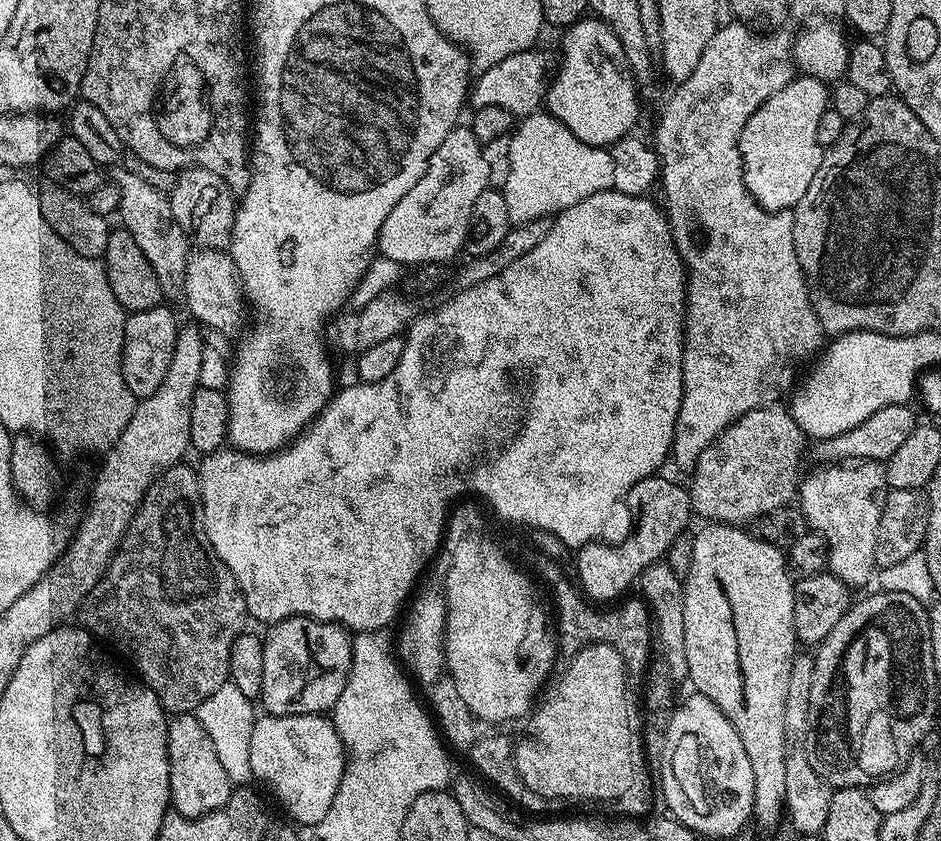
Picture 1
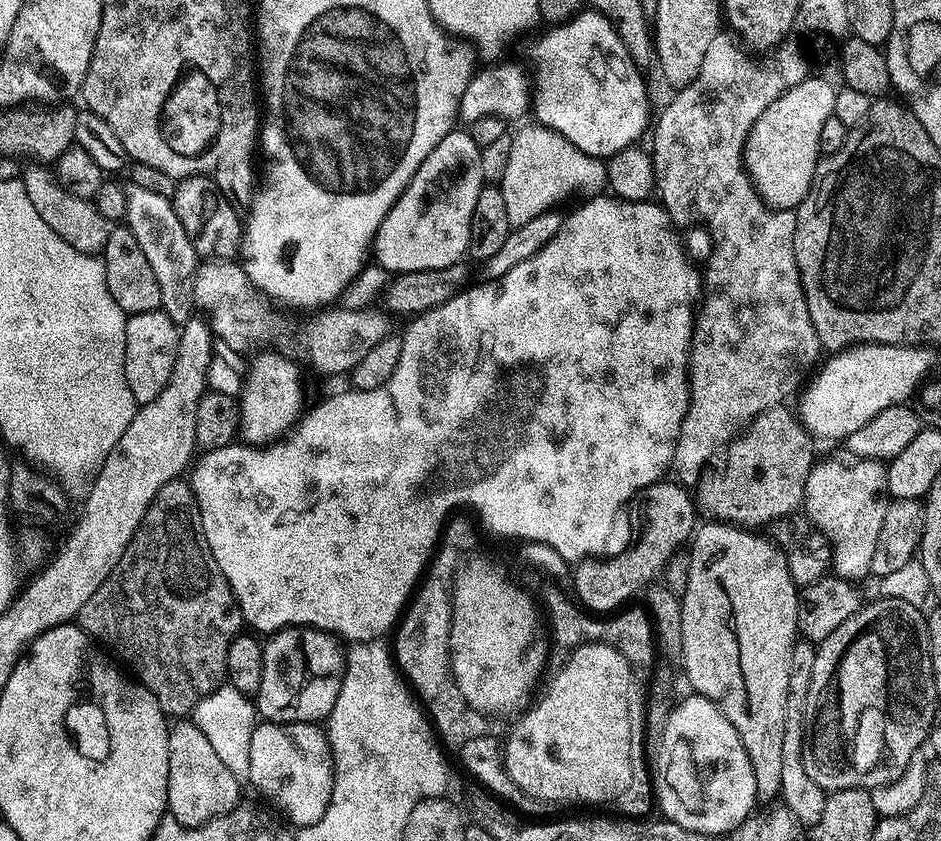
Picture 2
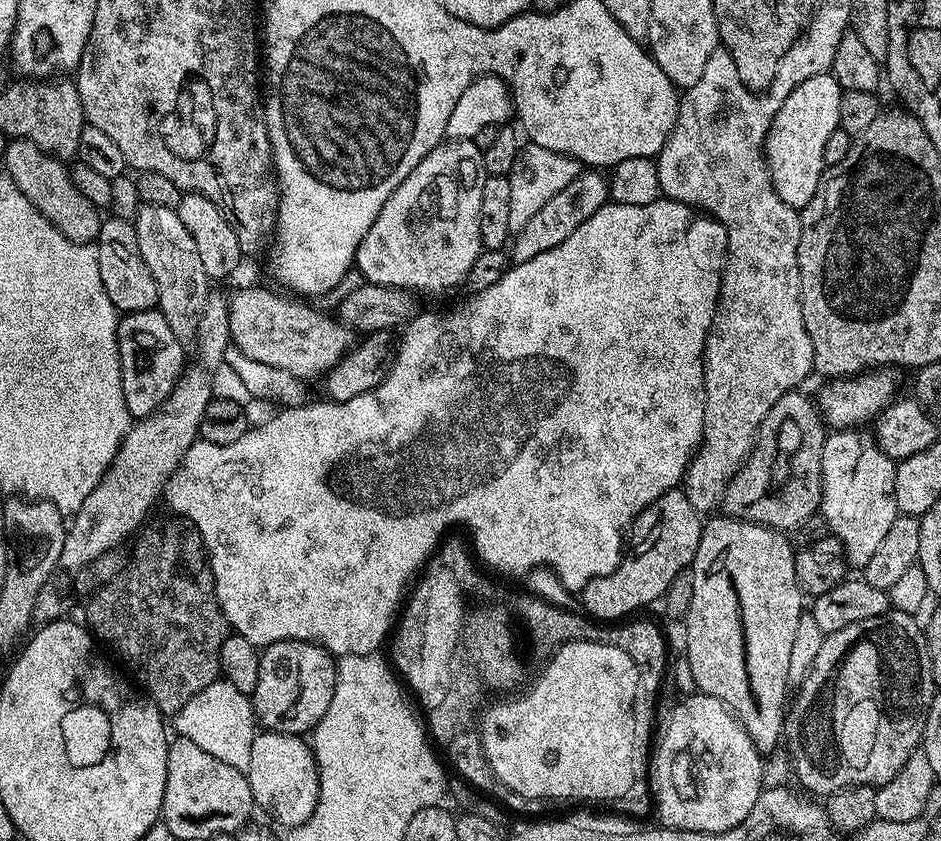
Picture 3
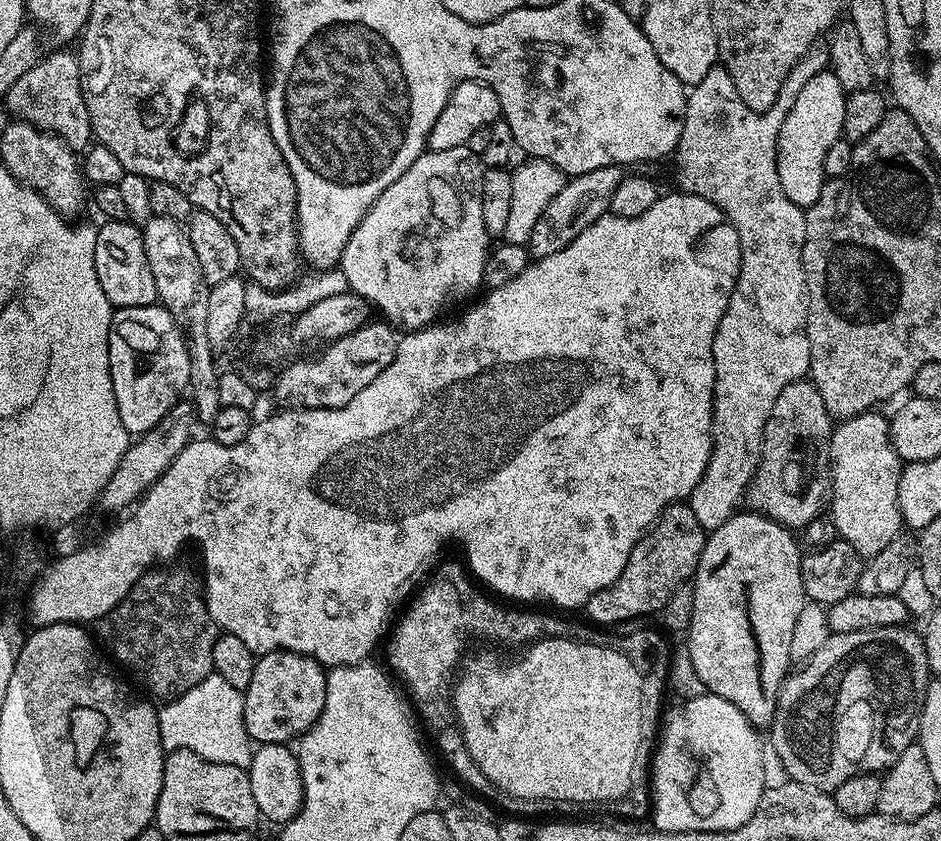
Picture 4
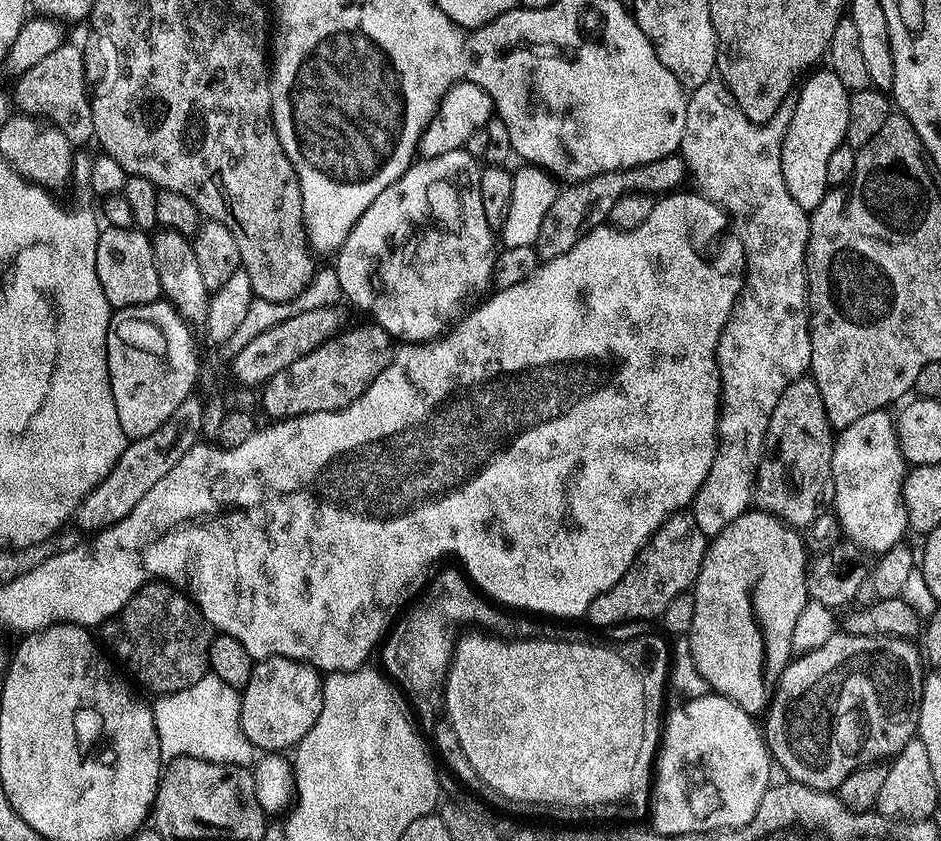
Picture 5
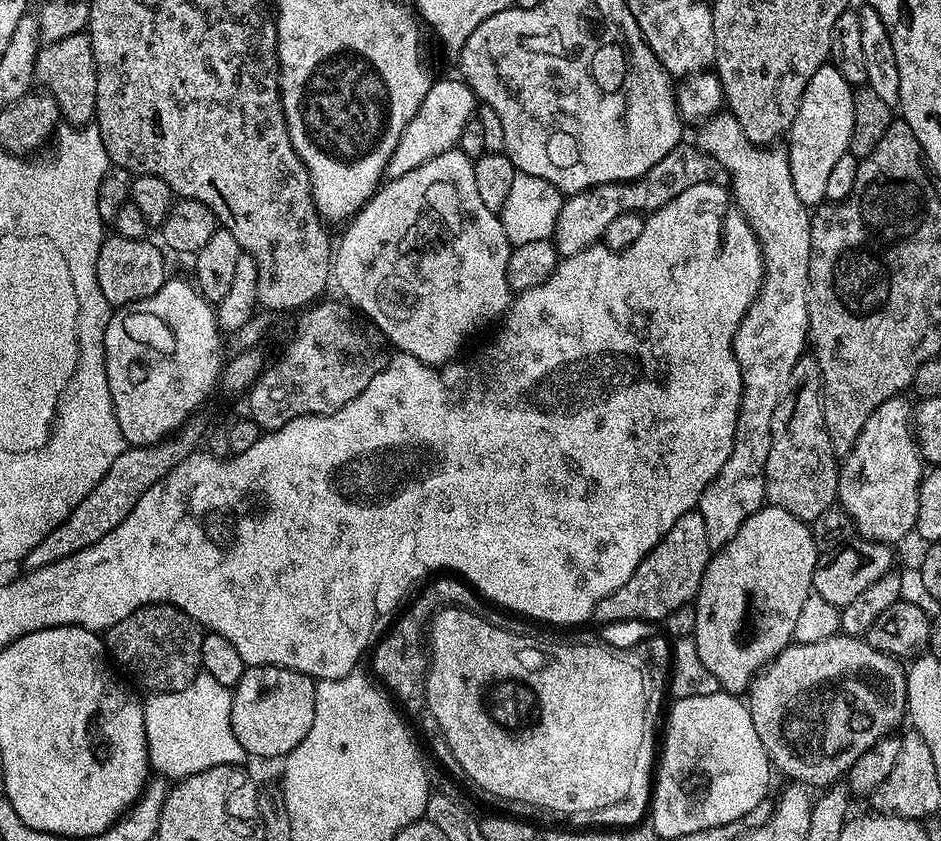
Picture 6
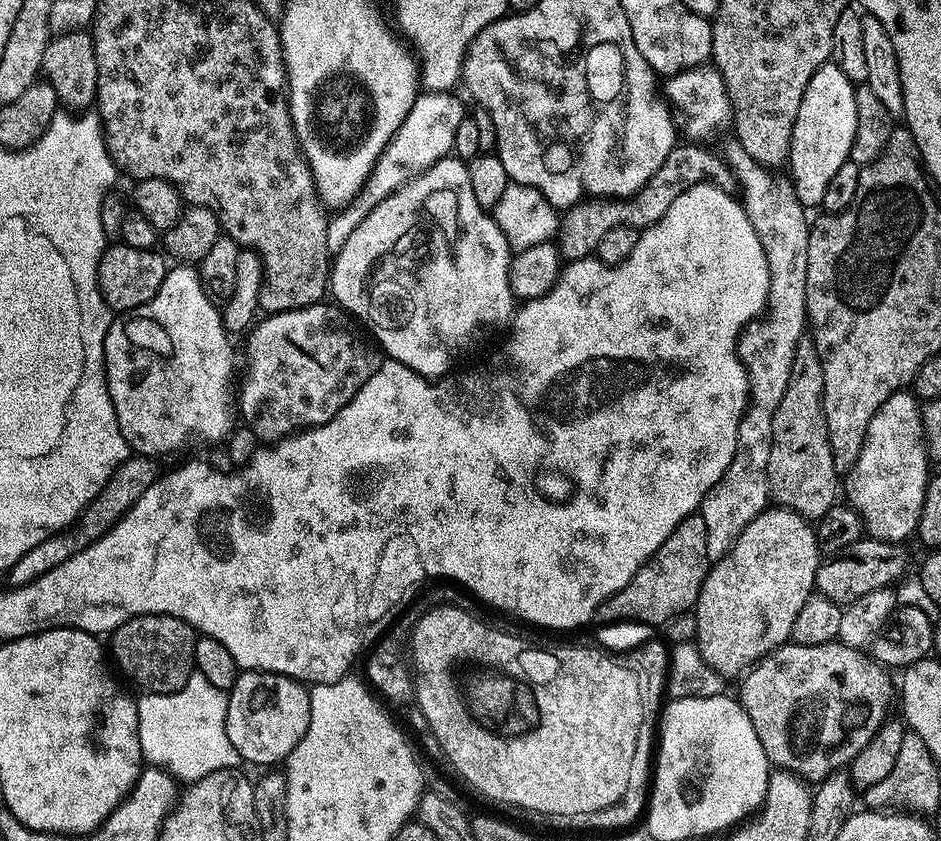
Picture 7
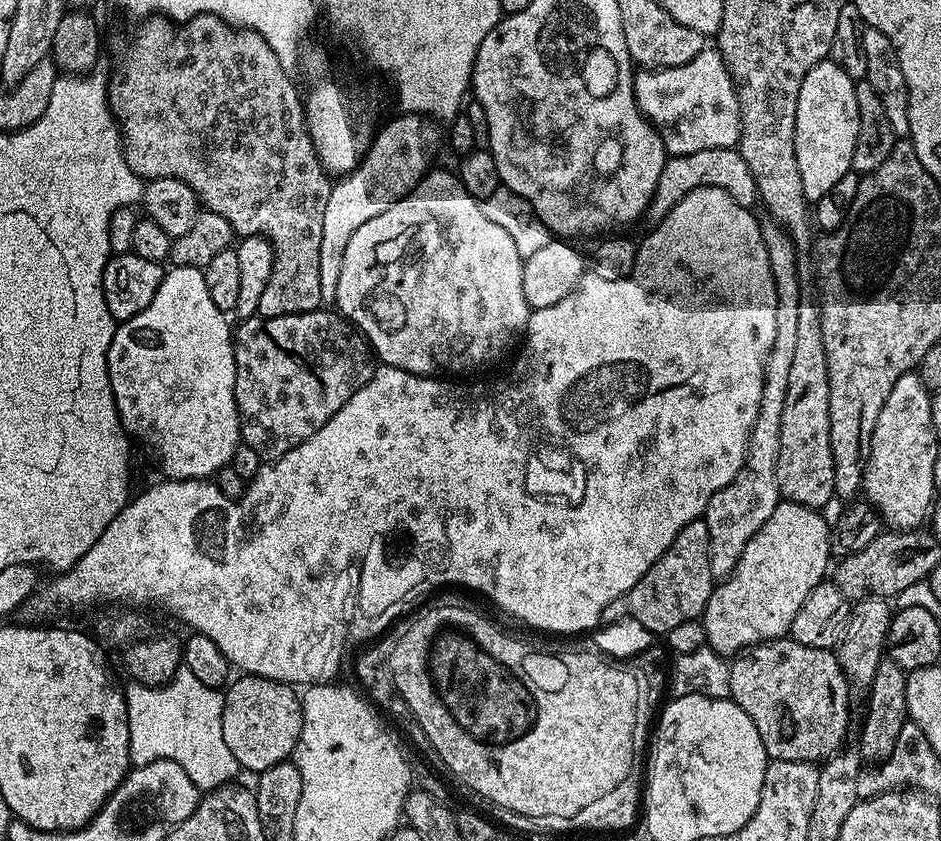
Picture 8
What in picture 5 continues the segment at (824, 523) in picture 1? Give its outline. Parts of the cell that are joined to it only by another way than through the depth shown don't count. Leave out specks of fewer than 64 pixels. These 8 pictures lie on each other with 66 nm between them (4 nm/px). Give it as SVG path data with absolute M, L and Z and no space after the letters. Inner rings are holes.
M874 410L874 414L866 414L862 418L858 418L853 425L846 428L839 429L838 435L835 437L832 446L832 472L834 474L834 498L832 499L832 504L834 505L834 511L838 522L842 526L845 537L851 543L854 543L863 548L865 552L869 554L881 554L891 548L896 544L901 543L905 539L904 532L909 531L908 526L908 507L904 505L904 481L906 479L906 461L902 450L900 449L900 442L898 440L898 434L896 433L896 422L893 413L888 410Z

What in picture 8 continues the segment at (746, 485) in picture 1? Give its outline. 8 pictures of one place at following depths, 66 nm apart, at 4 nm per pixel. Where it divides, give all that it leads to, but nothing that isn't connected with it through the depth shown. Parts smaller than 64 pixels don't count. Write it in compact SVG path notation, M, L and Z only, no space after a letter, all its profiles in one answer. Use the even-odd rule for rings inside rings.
M808 298L801 299L800 309L798 310L798 335L796 345L794 345L794 362L790 365L790 386L786 390L786 406L782 406L782 438L778 450L776 473L778 474L780 494L785 500L817 510L823 509L823 504L828 504L834 500L834 458L830 450L830 378L828 377L828 363L826 362L826 346L822 342L822 322L820 321L819 307L813 301L811 304Z

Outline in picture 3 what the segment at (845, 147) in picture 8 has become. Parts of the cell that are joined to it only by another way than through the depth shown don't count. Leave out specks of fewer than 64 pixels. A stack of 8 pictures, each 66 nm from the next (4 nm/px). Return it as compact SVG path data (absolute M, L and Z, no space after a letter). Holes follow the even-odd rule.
M814 74L814 78L806 78L802 86L794 86L790 98L782 102L782 110L774 114L764 139L764 161L768 163L774 190L786 206L797 210L804 208L818 190L818 182L826 167L822 158L826 141L840 126L838 106L841 91L840 84L831 74Z

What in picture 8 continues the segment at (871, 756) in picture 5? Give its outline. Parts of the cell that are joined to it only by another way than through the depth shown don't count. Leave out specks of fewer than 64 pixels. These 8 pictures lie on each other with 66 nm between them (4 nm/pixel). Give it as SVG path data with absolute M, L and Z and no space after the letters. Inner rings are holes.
M781 638L778 640L769 640L767 644L756 644L735 657L728 666L729 682L730 682L730 698L742 710L746 710L746 714L750 714L750 718L754 722L754 726L758 726L758 738L762 738L762 746L766 750L766 754L772 760L806 760L809 762L823 762L829 756L835 756L837 752L845 747L844 739L848 736L848 680L846 672L840 668L836 660L835 651L826 648L811 648L810 646L802 646L798 642L794 642L790 638Z

